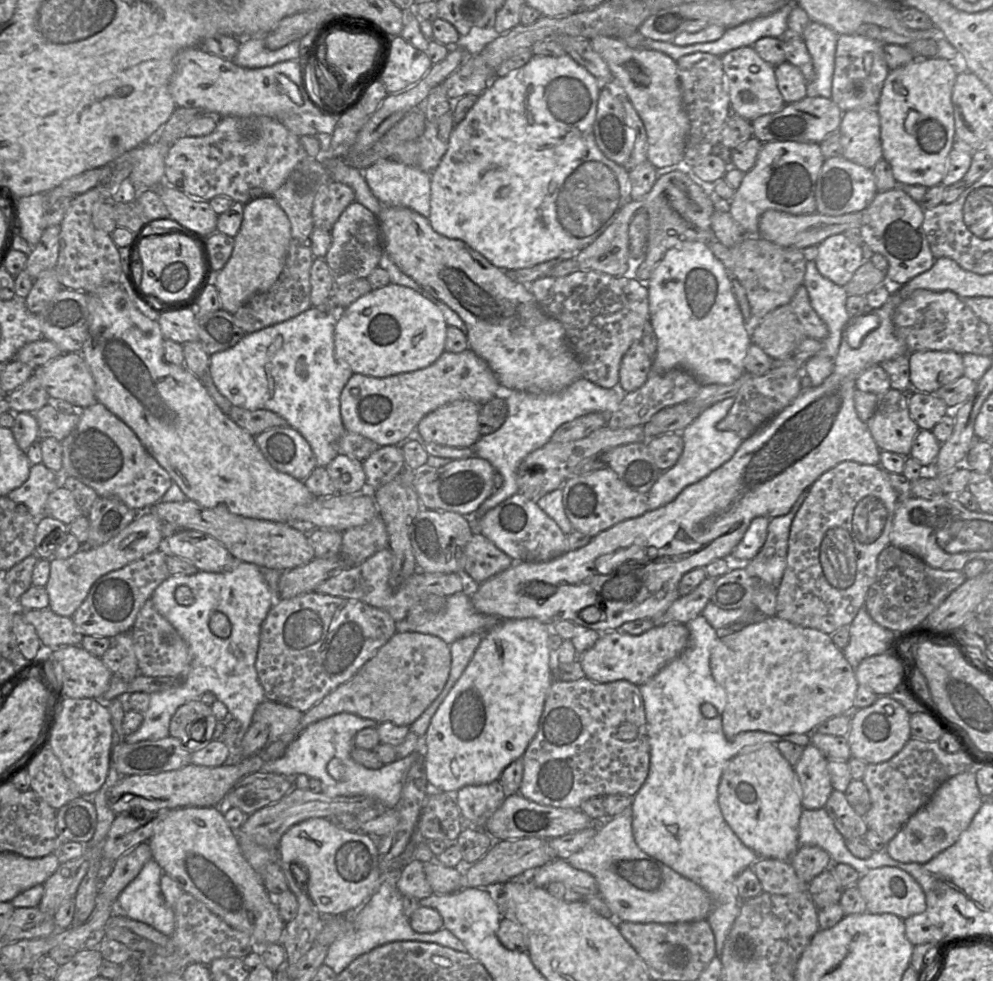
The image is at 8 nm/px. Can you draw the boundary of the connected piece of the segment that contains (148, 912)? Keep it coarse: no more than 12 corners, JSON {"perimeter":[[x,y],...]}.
{"perimeter":[[149,860],[118,896],[116,913],[170,936],[175,917]]}

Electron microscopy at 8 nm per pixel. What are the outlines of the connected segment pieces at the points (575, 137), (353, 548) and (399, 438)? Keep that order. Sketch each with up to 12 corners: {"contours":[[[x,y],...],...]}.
{"contours":[[[569,54],[497,77],[431,172],[435,232],[503,271],[630,198]],[[378,515],[342,532],[339,555],[352,567],[386,547]],[[471,349],[385,378],[354,373],[346,431],[401,445],[430,412],[500,395]]]}

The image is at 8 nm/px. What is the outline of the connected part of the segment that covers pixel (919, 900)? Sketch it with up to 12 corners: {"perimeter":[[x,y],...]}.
{"perimeter":[[890,866],[856,883],[871,914],[926,911],[921,886]]}

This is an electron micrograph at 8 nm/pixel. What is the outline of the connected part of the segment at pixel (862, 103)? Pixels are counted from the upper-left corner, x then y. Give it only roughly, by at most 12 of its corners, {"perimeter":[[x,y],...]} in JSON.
{"perimeter":[[838,36],[831,100],[876,107],[884,43]]}

